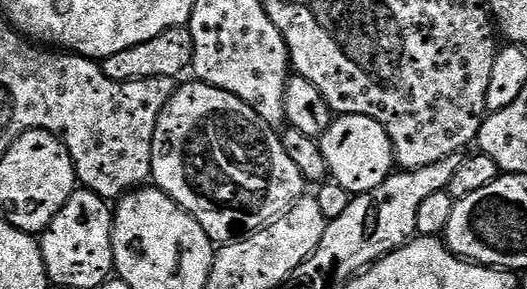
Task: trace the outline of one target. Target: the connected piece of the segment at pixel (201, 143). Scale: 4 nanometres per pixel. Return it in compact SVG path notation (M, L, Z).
M181 82L177 86L176 92L170 97L170 101L162 109L162 113L158 117L158 125L154 129L154 141L152 142L151 182L159 190L166 192L182 210L190 213L194 217L194 221L198 221L198 225L202 225L204 232L212 238L213 244L234 243L237 239L243 239L246 235L253 235L256 231L262 230L263 227L268 226L275 219L279 219L280 216L284 215L299 199L305 198L306 191L304 191L304 187L306 188L306 180L303 173L298 169L298 165L294 165L294 161L290 161L281 136L267 123L264 123L262 117L258 117L258 113L254 113L254 109L249 103L243 103L238 97L234 97L234 93L226 93L209 83L191 82Z

